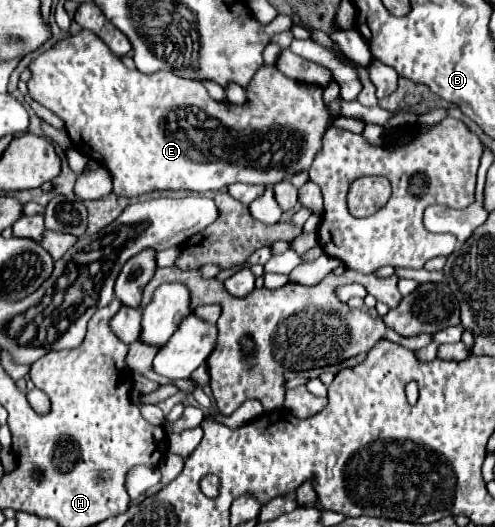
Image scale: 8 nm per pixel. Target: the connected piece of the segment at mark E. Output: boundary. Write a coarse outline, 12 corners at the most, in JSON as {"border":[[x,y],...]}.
{"border":[[79,30],[29,94],[117,196],[277,184],[331,124],[263,66],[247,104]]}

